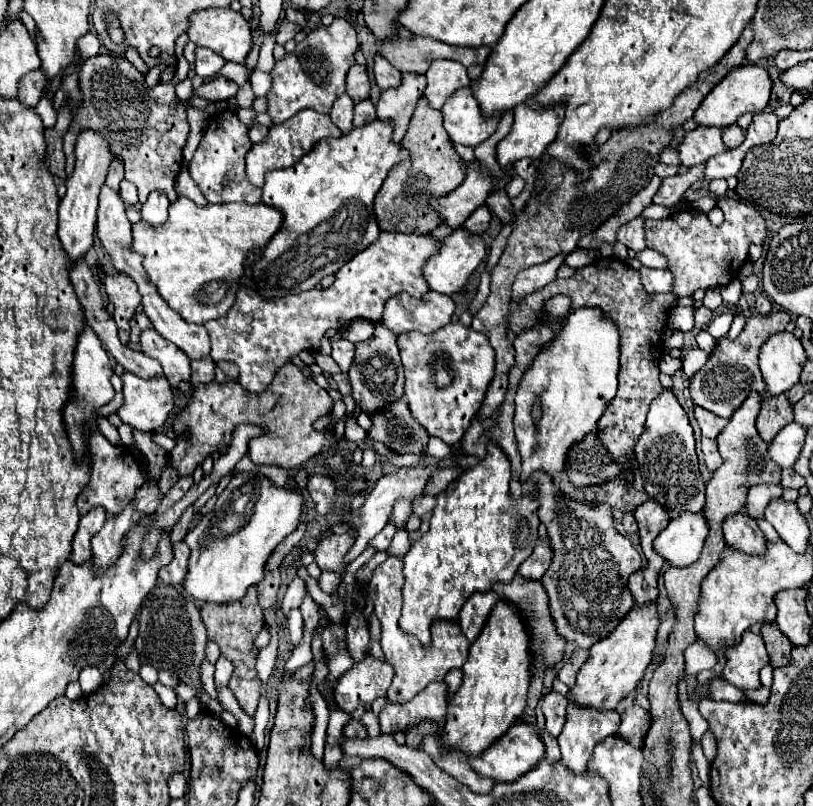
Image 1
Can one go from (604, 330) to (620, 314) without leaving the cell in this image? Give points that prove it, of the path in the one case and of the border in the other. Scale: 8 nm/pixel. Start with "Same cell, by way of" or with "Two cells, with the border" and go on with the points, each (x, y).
Two cells, with the border (570, 311), (586, 307), (596, 308), (603, 313), (603, 316), (610, 318), (617, 325), (620, 338), (618, 390), (616, 396), (609, 402), (605, 410)

